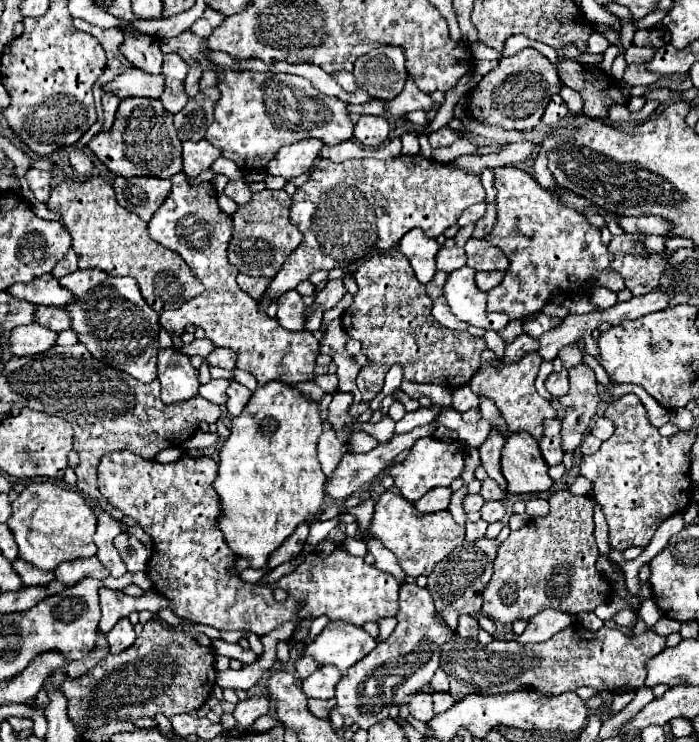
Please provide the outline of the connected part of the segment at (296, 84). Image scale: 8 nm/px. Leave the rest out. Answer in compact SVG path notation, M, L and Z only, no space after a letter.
M218 72L220 100L214 106L214 122L206 132L206 140L222 150L222 156L236 162L240 170L264 170L274 154L292 142L318 138L326 146L352 140L354 124L346 110L346 102L336 96L320 94L306 78L294 74L272 72Z

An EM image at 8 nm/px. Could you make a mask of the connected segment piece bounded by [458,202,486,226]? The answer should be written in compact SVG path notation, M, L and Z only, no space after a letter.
M480 202L480 204L476 204L476 206L470 206L470 208L464 210L464 214L460 216L458 226L466 226L466 224L470 224L470 222L476 222L484 212L486 212L486 202Z

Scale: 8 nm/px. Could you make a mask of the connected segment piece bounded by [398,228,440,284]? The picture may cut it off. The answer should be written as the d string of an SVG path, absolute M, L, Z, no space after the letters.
M414 228L398 244L400 252L410 260L418 280L422 284L428 284L436 274L436 252L440 250L438 242L424 236L422 230Z

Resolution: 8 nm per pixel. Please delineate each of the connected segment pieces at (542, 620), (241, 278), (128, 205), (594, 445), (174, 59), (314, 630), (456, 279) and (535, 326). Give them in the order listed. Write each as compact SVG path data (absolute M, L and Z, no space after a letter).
M542 610L540 614L532 616L528 620L528 626L522 636L518 636L520 642L532 644L532 642L544 642L558 634L560 630L568 628L572 624L572 616L564 614L560 610Z
M239 273L237 282L246 294L250 294L254 300L260 300L264 296L264 292L268 290L272 280L268 280L268 278L250 278L246 274Z
M122 178L114 180L114 192L120 206L150 222L152 214L170 194L170 180L162 178Z
M588 434L586 438L584 438L584 442L582 442L582 454L584 456L588 456L588 454L594 454L594 452L598 452L598 448L602 446L602 440L598 440L596 436L592 436L592 434Z
M166 54L162 64L164 74L164 94L160 96L160 102L170 114L178 114L188 102L188 96L184 92L184 78L188 74L188 64L178 54Z
M320 616L320 618L316 618L312 624L310 624L310 630L308 630L308 636L306 636L306 640L302 640L302 648L306 646L306 642L310 642L312 638L316 638L324 628L328 626L328 618L326 616Z
M464 266L460 270L454 270L444 286L444 296L452 308L452 312L468 322L470 326L478 326L484 330L504 330L510 322L508 314L504 312L488 312L486 300L488 294L478 290L474 282L474 270Z
M544 312L530 314L530 316L524 316L522 318L522 330L524 330L524 334L528 334L532 338L540 338L544 332L556 328L558 324L560 324L560 318L546 316Z

